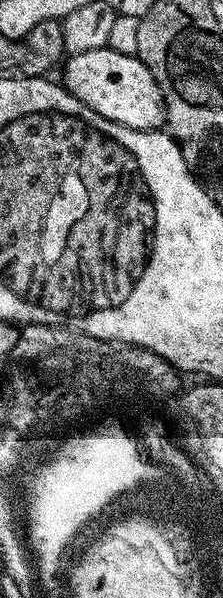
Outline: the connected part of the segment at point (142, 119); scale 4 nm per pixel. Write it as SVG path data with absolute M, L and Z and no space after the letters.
M105 47L94 51L71 54L63 62L63 69L64 78L62 78L62 84L64 88L73 93L83 105L90 107L98 115L102 115L122 127L130 127L131 129L156 131L165 124L164 97L160 93L160 88L154 79L154 75L140 62L139 57L130 53L119 53Z

